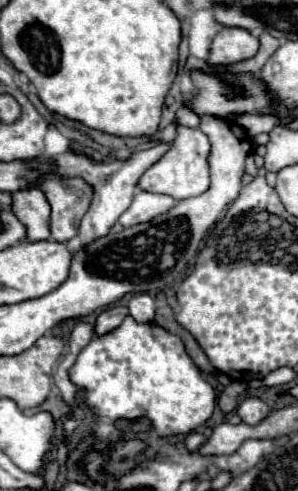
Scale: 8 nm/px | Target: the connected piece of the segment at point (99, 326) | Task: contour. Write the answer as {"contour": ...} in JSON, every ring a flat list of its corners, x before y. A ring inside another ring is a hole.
{"contour":[[117,306,117,308,109,308,109,310,103,310,99,316,97,316,97,322,95,322,95,334,97,336,105,336,109,332,113,332,115,328,121,326,121,322,127,318,127,308,125,306]]}

